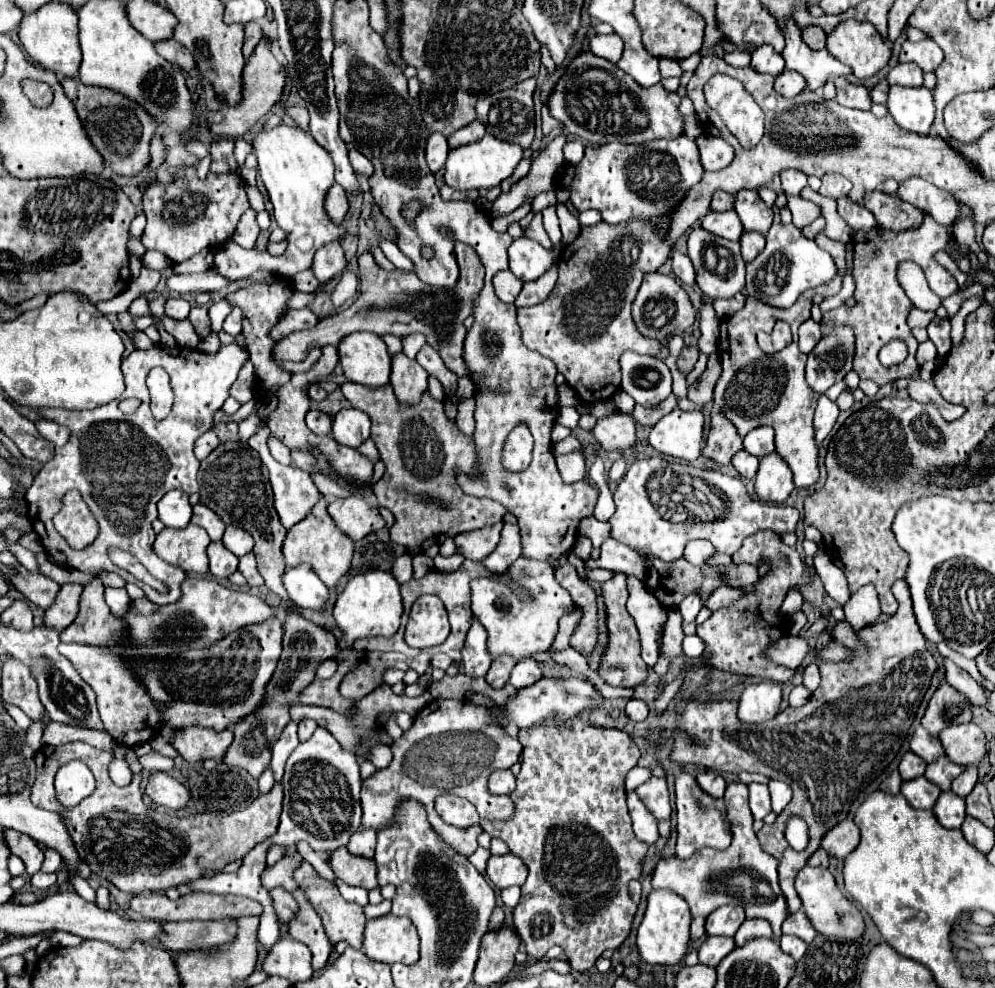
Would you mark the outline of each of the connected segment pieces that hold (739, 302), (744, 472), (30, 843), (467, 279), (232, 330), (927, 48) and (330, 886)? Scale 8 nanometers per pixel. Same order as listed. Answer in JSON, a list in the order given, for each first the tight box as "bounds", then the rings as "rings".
[{"bounds":[713,292,745,318],"rings":[[[739,292],[729,300],[715,300],[713,306],[717,310],[717,316],[725,318],[725,316],[731,316],[731,314],[735,314],[737,310],[741,310],[745,306],[745,296]]]},{"bounds":[731,450,759,480],"rings":[[[739,450],[739,452],[733,456],[731,464],[735,466],[735,470],[737,470],[743,478],[749,478],[749,480],[751,480],[751,478],[755,476],[755,472],[757,472],[759,458],[755,458],[753,454],[747,454],[745,450]]]},{"bounds":[5,830,43,876],"rings":[[[5,830],[5,840],[9,842],[11,852],[25,862],[27,874],[33,876],[35,872],[41,870],[43,850],[39,848],[39,844],[33,838],[29,838],[29,836],[25,836],[25,834],[17,832],[17,830]]]},{"bounds":[273,244,485,378],"rings":[[[455,244],[457,262],[461,268],[461,278],[457,288],[453,290],[435,290],[423,282],[413,272],[385,272],[377,266],[371,254],[359,256],[359,272],[361,272],[361,294],[353,302],[351,308],[339,312],[337,316],[329,316],[325,320],[319,320],[315,328],[303,330],[303,332],[291,332],[285,336],[273,352],[273,358],[301,362],[307,358],[309,350],[313,346],[327,346],[327,344],[339,344],[341,338],[345,338],[351,332],[375,332],[377,336],[395,334],[395,336],[407,336],[415,332],[423,332],[427,336],[427,342],[441,354],[445,366],[455,372],[459,378],[467,376],[471,378],[471,370],[467,368],[463,360],[463,340],[465,340],[465,326],[463,320],[471,314],[473,296],[479,294],[483,288],[483,276],[485,268],[475,254],[473,246],[469,244]]]},{"bounds":[223,306,243,334],"rings":[[[237,306],[233,308],[233,314],[229,314],[223,322],[223,332],[227,334],[239,334],[241,332],[241,320],[243,320],[243,310],[239,310]]]},{"bounds":[899,40,943,72],"rings":[[[905,40],[899,50],[899,62],[915,62],[923,72],[931,72],[943,60],[943,52],[931,40],[909,42]]]},{"bounds":[295,862,367,950],"rings":[[[303,862],[301,868],[297,868],[297,872],[295,872],[295,882],[297,882],[299,888],[305,892],[307,900],[315,906],[317,914],[321,916],[323,926],[325,926],[325,934],[327,934],[329,942],[335,946],[337,942],[345,940],[351,948],[361,950],[361,946],[363,946],[363,930],[365,930],[365,920],[367,920],[365,914],[363,914],[363,908],[347,902],[347,900],[339,894],[337,886],[335,886],[333,882],[321,878],[309,862]]]}]

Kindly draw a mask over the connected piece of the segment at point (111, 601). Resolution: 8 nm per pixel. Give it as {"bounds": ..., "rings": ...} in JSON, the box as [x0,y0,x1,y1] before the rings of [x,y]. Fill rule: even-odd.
{"bounds":[105,586,133,618],"rings":[[[105,586],[105,602],[117,618],[125,618],[131,612],[131,606],[133,606],[133,600],[125,592],[125,588]]]}

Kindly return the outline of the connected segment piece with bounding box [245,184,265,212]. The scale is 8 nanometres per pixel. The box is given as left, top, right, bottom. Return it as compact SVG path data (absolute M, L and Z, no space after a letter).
M245 184L245 192L247 192L247 196L249 196L249 202L251 202L251 208L253 210L263 210L265 206L263 206L263 196L261 196L261 192L257 190L257 186L251 186L251 184Z

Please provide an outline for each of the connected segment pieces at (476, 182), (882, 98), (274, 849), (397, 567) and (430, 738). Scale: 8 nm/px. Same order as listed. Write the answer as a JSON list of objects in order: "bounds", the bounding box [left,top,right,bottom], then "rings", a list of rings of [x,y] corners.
[{"bounds":[445,134,523,190],"rings":[[[485,134],[481,142],[465,144],[449,152],[447,164],[445,164],[445,184],[457,188],[457,190],[473,190],[473,188],[495,188],[505,178],[509,178],[523,158],[523,148],[503,142],[491,134]]]},{"bounds":[871,80,889,104],"rings":[[[881,80],[873,90],[871,90],[871,100],[875,104],[885,104],[887,102],[887,90],[889,90],[889,82],[887,80]]]},{"bounds":[266,845,287,868],"rings":[[[272,845],[266,853],[266,868],[273,866],[282,859],[287,852],[287,848],[280,845]]]},{"bounds":[391,554,411,584],"rings":[[[411,554],[399,556],[399,558],[393,562],[391,574],[393,574],[393,578],[395,578],[399,584],[409,582],[409,580],[411,580]]]},{"bounds":[363,700,521,856],"rings":[[[431,700],[419,712],[419,716],[415,716],[411,730],[395,740],[391,752],[391,766],[377,770],[363,782],[363,828],[383,828],[387,822],[391,822],[391,816],[403,798],[415,798],[427,808],[429,822],[435,832],[457,852],[469,856],[477,850],[477,836],[481,834],[481,826],[473,824],[463,830],[443,822],[433,808],[433,802],[439,794],[447,792],[467,798],[483,820],[509,820],[513,816],[511,798],[493,796],[487,790],[487,778],[495,770],[513,766],[519,760],[521,744],[517,738],[511,738],[501,726],[491,726],[487,710],[465,700]]]}]

